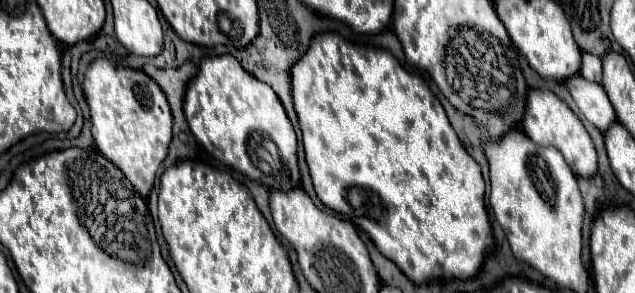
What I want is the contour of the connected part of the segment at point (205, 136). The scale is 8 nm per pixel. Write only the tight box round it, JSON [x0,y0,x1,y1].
[184,56,300,190]

